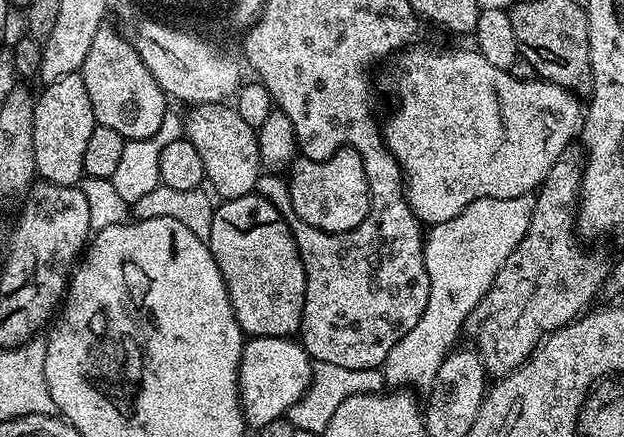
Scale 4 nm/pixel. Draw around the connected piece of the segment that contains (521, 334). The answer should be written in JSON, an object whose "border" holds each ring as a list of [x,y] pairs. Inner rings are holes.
{"border":[[[572,142],[566,150],[561,154],[561,158],[554,164],[549,170],[549,174],[543,183],[539,185],[537,191],[534,193],[535,205],[533,206],[533,214],[531,215],[531,221],[529,222],[529,230],[525,230],[525,238],[521,238],[521,242],[517,246],[517,250],[513,250],[513,254],[509,254],[509,258],[505,258],[505,266],[501,266],[501,270],[495,276],[495,281],[490,290],[485,294],[485,298],[481,298],[481,302],[477,302],[477,306],[469,314],[467,323],[465,325],[465,336],[468,336],[470,343],[477,349],[480,358],[483,359],[483,368],[487,371],[488,377],[502,378],[508,376],[511,372],[516,372],[522,364],[524,364],[532,352],[539,347],[541,341],[548,334],[563,328],[572,320],[576,319],[585,309],[588,309],[591,305],[591,299],[594,301],[599,295],[599,287],[605,282],[605,278],[608,273],[608,261],[603,261],[599,256],[590,256],[581,243],[580,237],[577,235],[577,229],[575,226],[576,213],[573,209],[576,207],[579,198],[579,183],[583,181],[583,166],[584,166],[585,153],[578,143]]]}

